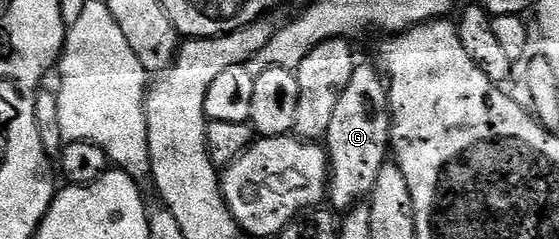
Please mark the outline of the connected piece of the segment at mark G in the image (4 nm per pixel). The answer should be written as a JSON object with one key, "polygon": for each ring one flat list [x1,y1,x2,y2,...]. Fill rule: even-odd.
{"polygon":[[355,65,352,80,348,80,348,88,344,88,332,111,324,149,330,160,329,205,335,211,349,212,363,200,369,199,376,184,376,176,380,176,380,168,387,165,386,154,391,153,390,88,377,65]]}

